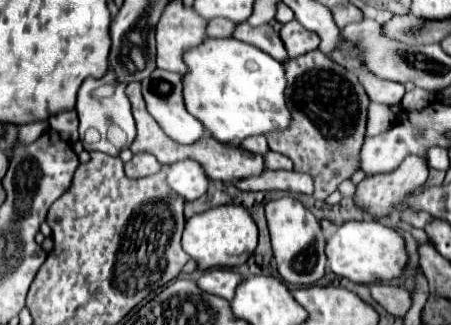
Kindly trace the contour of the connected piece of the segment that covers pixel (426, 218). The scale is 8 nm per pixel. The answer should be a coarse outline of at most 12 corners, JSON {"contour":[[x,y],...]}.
{"contour":[[406,210],[400,214],[414,228],[426,228],[434,220],[430,214]]}

